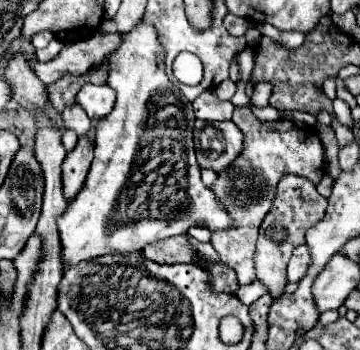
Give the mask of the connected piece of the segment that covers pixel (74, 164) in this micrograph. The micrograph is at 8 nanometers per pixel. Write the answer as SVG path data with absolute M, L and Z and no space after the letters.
M90 135L78 137L76 147L66 155L62 165L62 183L66 201L72 201L72 197L76 197L76 193L82 189L92 159L94 159L94 143Z

